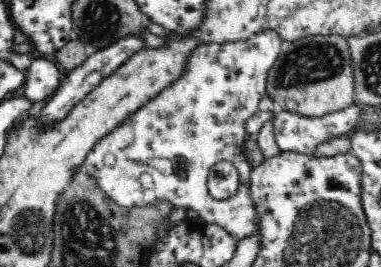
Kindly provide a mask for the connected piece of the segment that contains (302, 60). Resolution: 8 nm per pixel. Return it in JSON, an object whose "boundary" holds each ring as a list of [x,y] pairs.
{"boundary":[[[339,35],[308,36],[293,42],[281,43],[277,60],[269,71],[265,98],[271,97],[278,110],[319,118],[351,106],[355,101],[354,86],[353,65],[347,39]]]}

